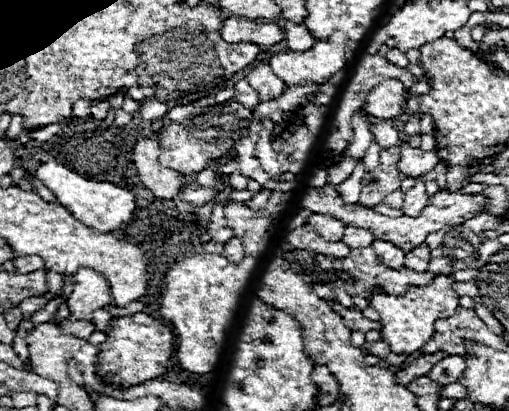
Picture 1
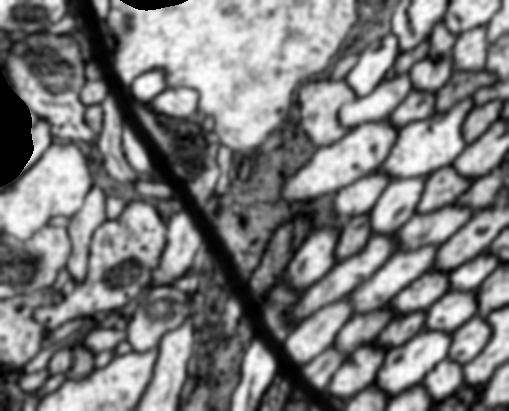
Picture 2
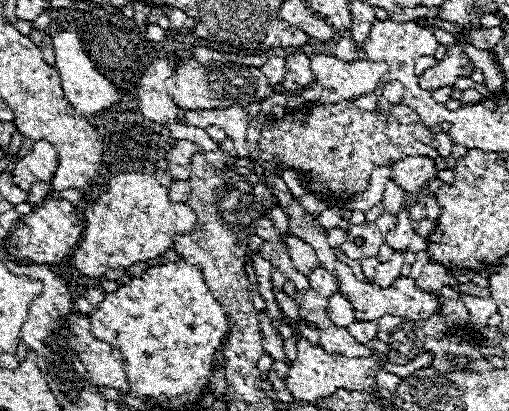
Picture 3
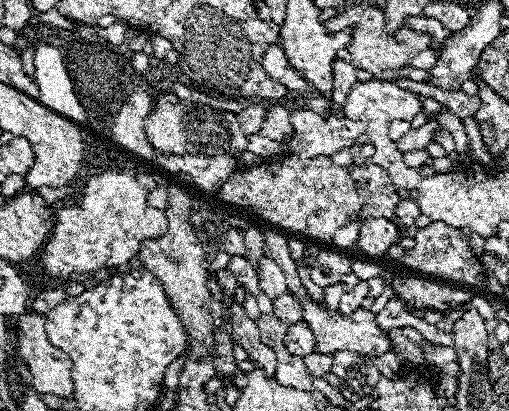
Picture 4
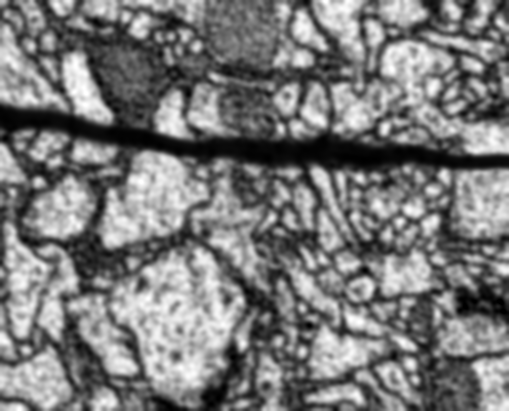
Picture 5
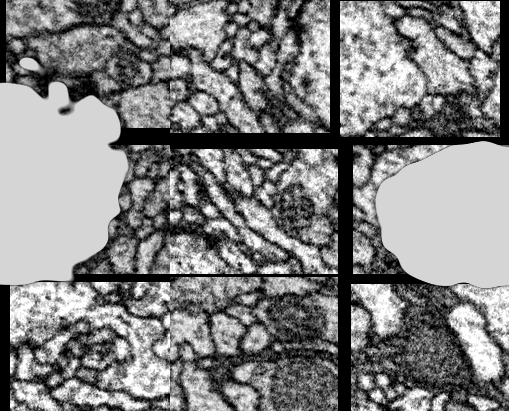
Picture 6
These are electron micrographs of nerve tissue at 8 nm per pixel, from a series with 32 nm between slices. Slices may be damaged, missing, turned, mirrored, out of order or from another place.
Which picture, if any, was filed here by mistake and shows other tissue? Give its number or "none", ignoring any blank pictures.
2

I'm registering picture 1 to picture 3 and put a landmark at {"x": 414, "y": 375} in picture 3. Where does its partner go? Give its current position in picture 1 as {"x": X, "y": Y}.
{"x": 486, "y": 271}

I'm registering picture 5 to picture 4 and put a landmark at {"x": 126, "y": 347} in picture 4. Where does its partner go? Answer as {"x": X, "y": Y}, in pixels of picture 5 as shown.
{"x": 190, "y": 319}

